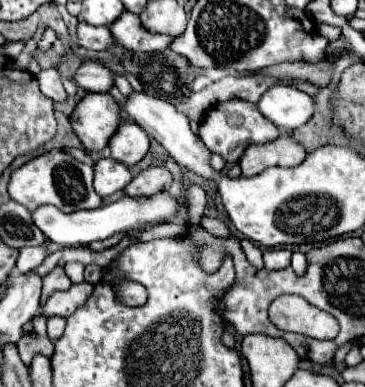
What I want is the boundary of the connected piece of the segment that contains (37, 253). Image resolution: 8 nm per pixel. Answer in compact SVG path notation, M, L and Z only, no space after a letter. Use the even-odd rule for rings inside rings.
M44 241L44 243L38 245L38 247L24 247L24 249L20 249L18 263L16 263L18 271L20 271L20 273L28 273L28 271L36 269L38 265L42 265L44 257L48 257L48 253L50 253L48 245L50 245L50 241Z

